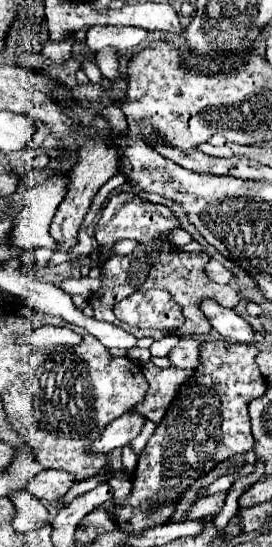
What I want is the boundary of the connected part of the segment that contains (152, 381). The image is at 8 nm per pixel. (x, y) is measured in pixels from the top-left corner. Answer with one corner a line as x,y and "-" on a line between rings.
147,362
143,366
143,376
149,384
145,398
135,404
129,412
135,412
155,424
159,424
159,420
163,418
167,406
171,404
171,400
175,398
175,392
179,388
179,384
191,376
191,370
179,370
179,368
157,368
151,362

